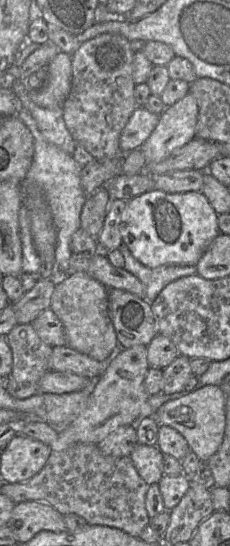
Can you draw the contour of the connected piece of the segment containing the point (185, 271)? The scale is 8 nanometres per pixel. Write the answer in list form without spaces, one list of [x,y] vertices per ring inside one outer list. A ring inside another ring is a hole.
[[[123,242],[118,248],[125,259],[124,269],[136,276],[143,284],[147,300],[153,302],[169,283],[190,275],[197,275],[194,265],[167,264],[149,268],[139,262]]]

